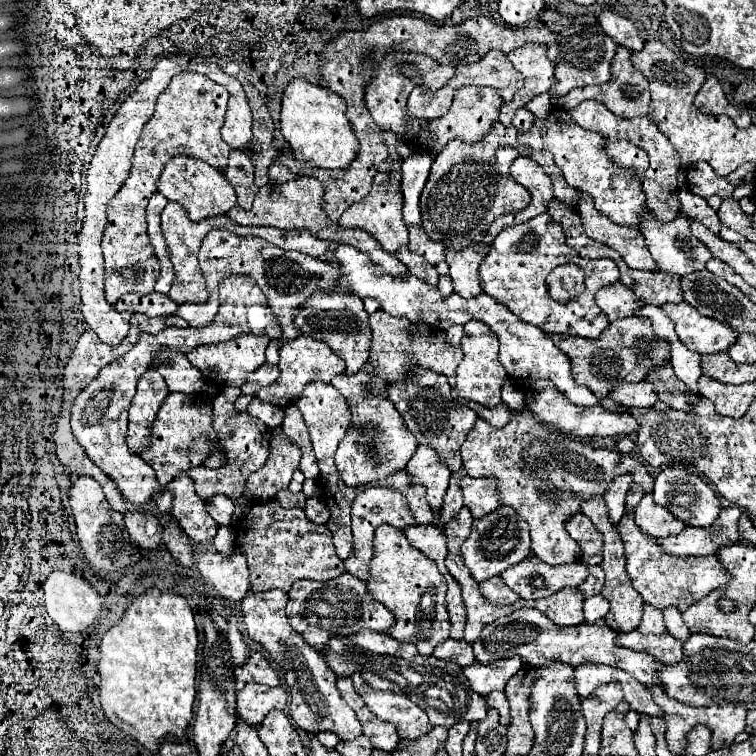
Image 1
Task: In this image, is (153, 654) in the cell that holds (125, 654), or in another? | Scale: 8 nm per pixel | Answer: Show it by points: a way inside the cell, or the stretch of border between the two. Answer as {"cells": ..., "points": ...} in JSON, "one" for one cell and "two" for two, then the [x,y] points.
{"cells":"one","points":[[139,652]]}

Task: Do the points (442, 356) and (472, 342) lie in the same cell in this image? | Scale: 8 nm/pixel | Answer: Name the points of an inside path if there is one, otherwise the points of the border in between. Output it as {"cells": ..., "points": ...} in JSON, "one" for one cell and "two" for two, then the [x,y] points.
{"cells":"two","points":[[453,391],[455,389],[456,383],[455,377],[457,375],[457,367],[459,366],[459,363],[462,361],[463,356],[463,352],[460,346]]}

